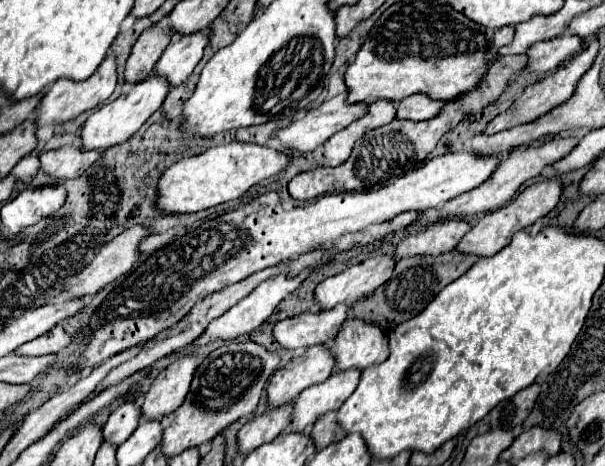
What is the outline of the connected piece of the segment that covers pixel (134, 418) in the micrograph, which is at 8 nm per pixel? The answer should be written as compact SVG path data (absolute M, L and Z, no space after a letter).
M126 401L120 407L116 407L112 411L112 415L108 417L106 425L104 425L104 441L110 441L114 445L122 445L132 431L136 429L136 425L140 423L142 413L140 407L136 405L136 401Z

